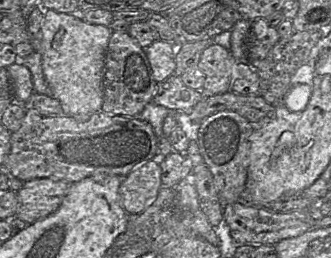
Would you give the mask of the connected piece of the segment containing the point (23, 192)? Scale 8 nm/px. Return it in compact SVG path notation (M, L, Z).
M35 178L17 191L16 217L32 224L54 213L66 196L70 184L62 180Z

